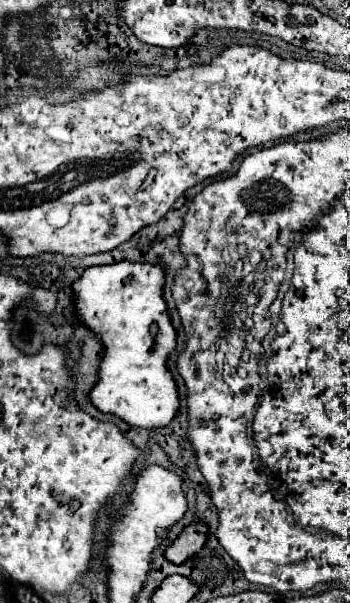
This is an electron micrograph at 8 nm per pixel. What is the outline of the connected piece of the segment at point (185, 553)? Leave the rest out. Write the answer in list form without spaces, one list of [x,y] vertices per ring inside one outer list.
[[[194,521],[180,533],[180,537],[166,549],[164,555],[168,561],[180,565],[204,549],[206,537],[208,537],[208,525]]]

